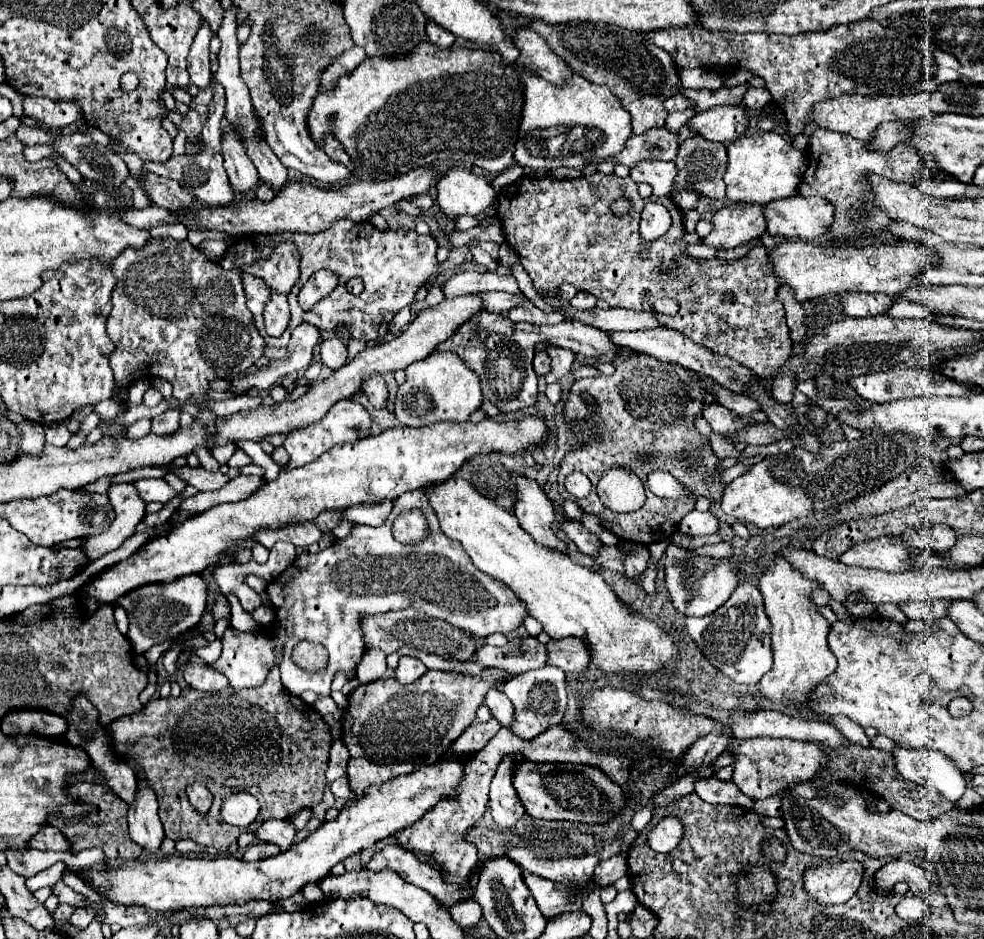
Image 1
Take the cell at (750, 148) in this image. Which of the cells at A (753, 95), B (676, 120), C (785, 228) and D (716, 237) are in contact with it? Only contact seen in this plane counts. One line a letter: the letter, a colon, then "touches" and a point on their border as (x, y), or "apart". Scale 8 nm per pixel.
A: apart
B: apart
C: touches (780, 198)
D: touches (748, 203)

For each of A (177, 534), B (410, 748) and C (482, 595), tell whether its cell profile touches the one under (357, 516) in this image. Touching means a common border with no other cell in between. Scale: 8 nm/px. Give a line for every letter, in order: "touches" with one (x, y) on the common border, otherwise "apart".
A: touches (368, 503)
B: apart
C: touches (381, 524)

